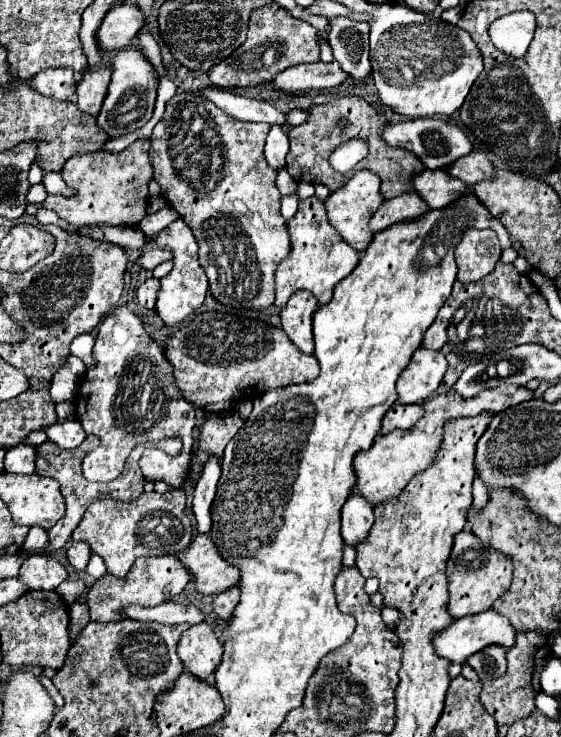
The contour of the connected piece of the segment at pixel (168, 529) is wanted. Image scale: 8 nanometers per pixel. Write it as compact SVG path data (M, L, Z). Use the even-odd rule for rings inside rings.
M183 488L169 490L165 494L141 494L133 502L105 498L87 508L83 520L73 532L73 540L87 540L91 550L105 560L107 572L123 578L133 566L133 560L139 556L169 556L189 546L193 538L193 526L185 514L185 504L187 494Z

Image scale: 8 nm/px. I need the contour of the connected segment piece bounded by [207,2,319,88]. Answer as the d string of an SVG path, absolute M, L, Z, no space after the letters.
M271 2L253 11L249 20L249 34L245 42L231 54L227 60L215 64L211 68L209 80L221 88L251 88L269 84L281 70L289 66L319 62L319 46L317 46L317 30L305 20L293 18L285 8Z

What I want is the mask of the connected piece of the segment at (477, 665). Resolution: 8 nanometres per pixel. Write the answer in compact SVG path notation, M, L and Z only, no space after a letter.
M483 648L467 658L467 664L477 672L481 682L491 682L507 672L507 648Z

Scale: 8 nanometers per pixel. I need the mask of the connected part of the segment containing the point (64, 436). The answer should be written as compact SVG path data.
M65 420L65 422L55 422L51 428L43 430L51 442L55 442L59 448L77 448L85 440L85 432L79 424L79 420Z

